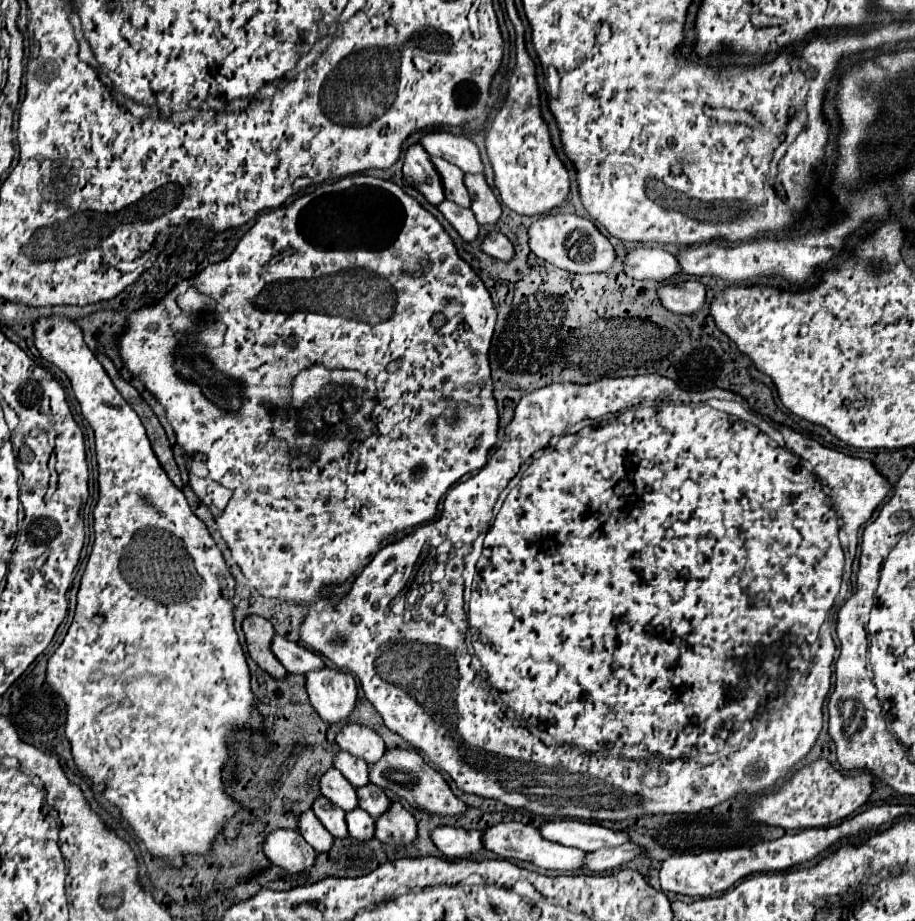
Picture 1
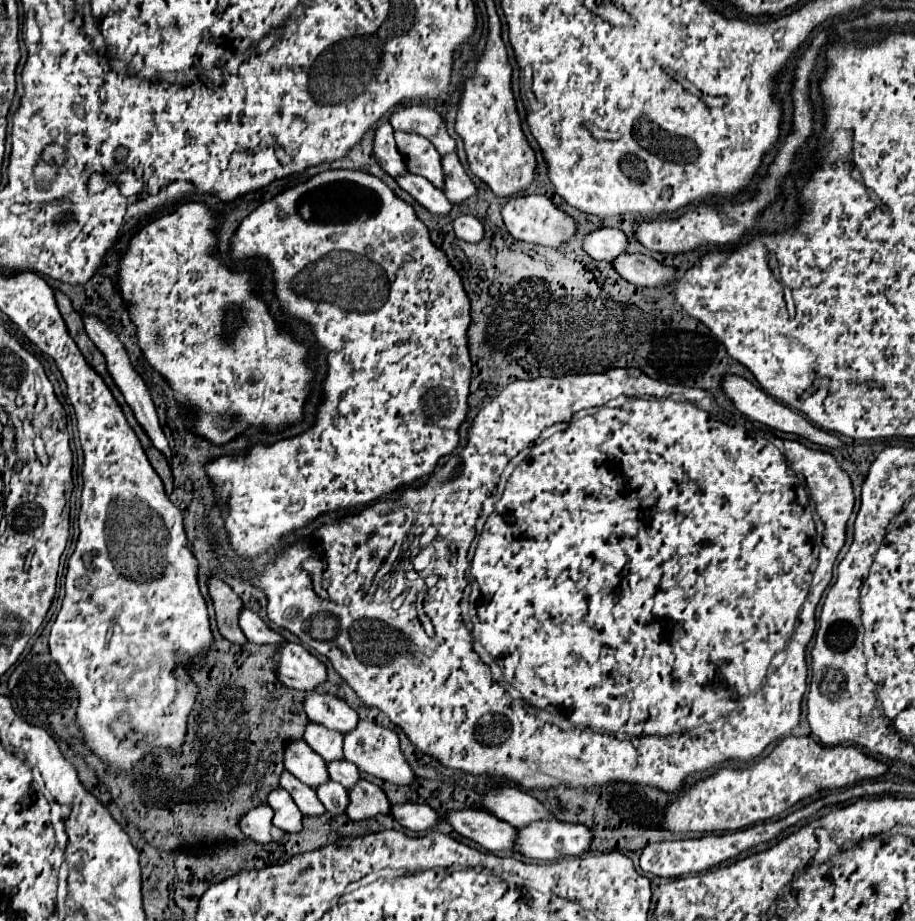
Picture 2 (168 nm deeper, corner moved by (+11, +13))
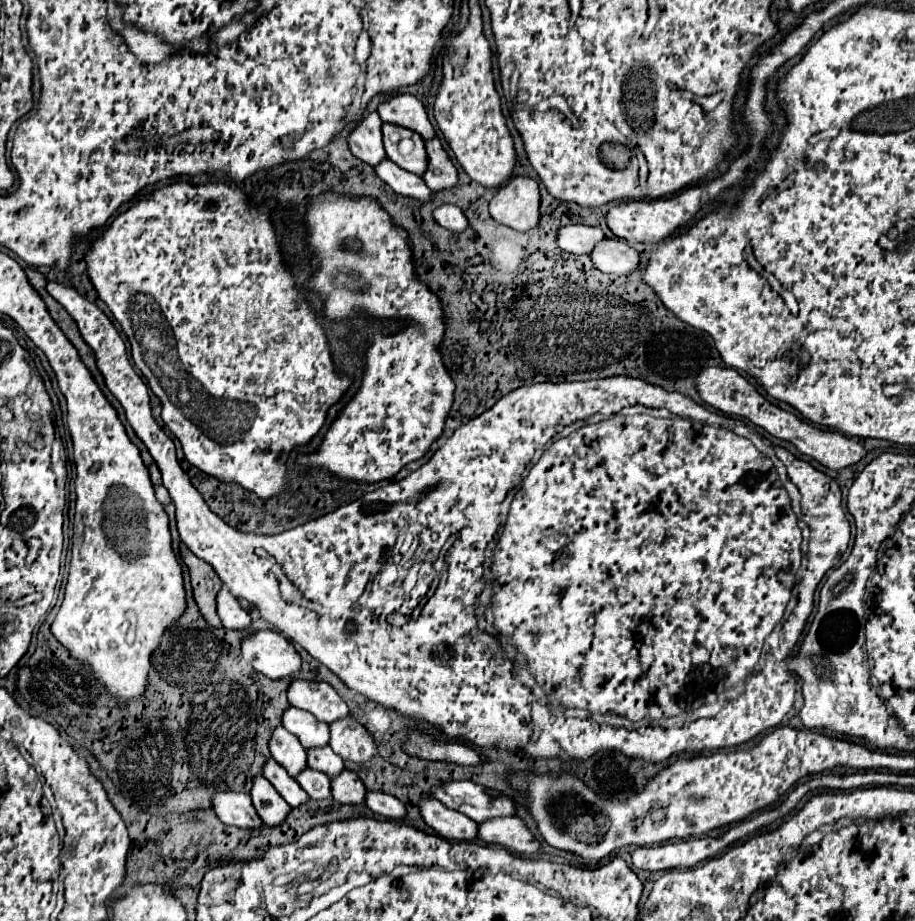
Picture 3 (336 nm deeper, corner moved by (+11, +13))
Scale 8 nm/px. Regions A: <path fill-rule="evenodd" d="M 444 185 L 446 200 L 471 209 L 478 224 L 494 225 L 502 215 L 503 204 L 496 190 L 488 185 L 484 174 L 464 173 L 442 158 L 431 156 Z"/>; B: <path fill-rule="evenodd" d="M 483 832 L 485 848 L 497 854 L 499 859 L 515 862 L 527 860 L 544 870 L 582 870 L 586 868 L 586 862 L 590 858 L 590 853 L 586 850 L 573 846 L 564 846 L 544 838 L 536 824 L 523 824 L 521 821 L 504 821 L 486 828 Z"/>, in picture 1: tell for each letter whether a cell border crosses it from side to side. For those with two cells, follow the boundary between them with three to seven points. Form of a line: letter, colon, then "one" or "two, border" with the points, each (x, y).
A: two, border (465, 173), (463, 182), (471, 199), (471, 208)
B: one

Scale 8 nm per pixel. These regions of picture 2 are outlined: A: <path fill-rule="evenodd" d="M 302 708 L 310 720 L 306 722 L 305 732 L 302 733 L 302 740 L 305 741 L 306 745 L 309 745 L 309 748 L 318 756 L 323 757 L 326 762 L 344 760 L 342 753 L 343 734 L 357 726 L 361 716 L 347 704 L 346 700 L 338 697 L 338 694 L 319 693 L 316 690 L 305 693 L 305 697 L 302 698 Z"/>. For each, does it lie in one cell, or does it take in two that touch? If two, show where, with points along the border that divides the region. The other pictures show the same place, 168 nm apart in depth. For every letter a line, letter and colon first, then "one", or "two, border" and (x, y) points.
A: two, border (310, 720), (315, 720), (342, 734)

